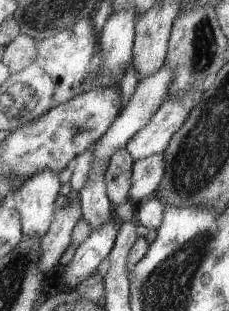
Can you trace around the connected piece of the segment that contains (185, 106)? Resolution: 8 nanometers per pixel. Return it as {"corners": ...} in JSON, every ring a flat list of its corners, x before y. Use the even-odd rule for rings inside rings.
{"corners":[[195,91,185,93,181,99,168,99,146,125,127,143,126,148,135,161,165,153,175,133,185,125,201,96]]}

